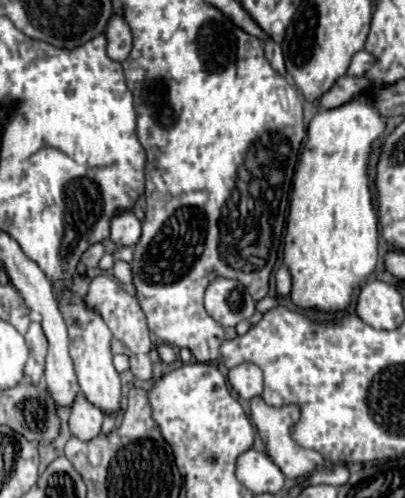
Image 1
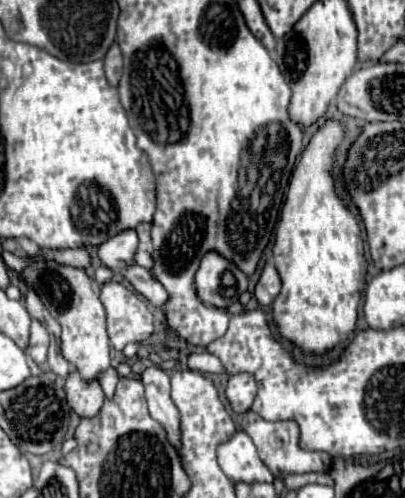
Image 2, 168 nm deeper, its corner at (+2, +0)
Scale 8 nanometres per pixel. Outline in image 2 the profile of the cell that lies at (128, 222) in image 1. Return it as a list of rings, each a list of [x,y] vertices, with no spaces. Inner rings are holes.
[[[122,231],[114,239],[108,239],[98,247],[100,261],[112,271],[126,271],[134,265],[134,255],[138,249],[138,235],[136,231]]]

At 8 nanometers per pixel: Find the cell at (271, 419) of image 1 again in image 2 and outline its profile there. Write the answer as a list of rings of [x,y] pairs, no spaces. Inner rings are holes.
[[[248,411],[242,415],[242,431],[246,431],[250,435],[250,439],[254,441],[260,459],[266,463],[266,467],[270,467],[272,475],[280,479],[282,473],[312,473],[312,471],[328,471],[332,467],[332,457],[328,453],[320,453],[320,451],[302,451],[302,447],[298,445],[298,423],[294,421],[276,421],[270,423],[266,419],[262,419],[258,413]]]

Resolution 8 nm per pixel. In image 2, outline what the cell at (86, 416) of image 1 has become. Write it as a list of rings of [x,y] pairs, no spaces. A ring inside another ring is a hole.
[[[74,369],[66,377],[66,397],[70,407],[80,415],[80,417],[90,417],[98,415],[102,403],[104,403],[104,393],[98,381],[84,381],[80,373]]]

